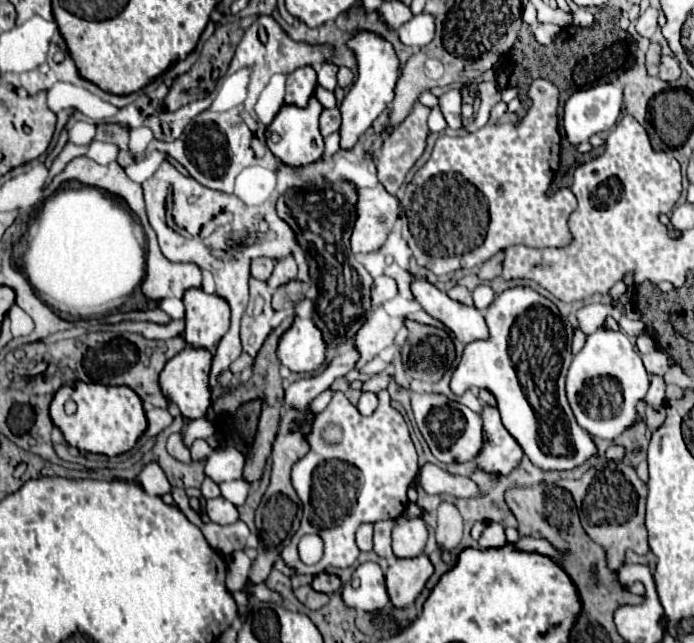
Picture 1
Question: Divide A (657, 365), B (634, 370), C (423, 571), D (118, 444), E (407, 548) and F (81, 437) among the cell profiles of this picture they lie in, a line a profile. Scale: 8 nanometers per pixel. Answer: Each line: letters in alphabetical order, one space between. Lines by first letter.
A
B
C
D F
E

